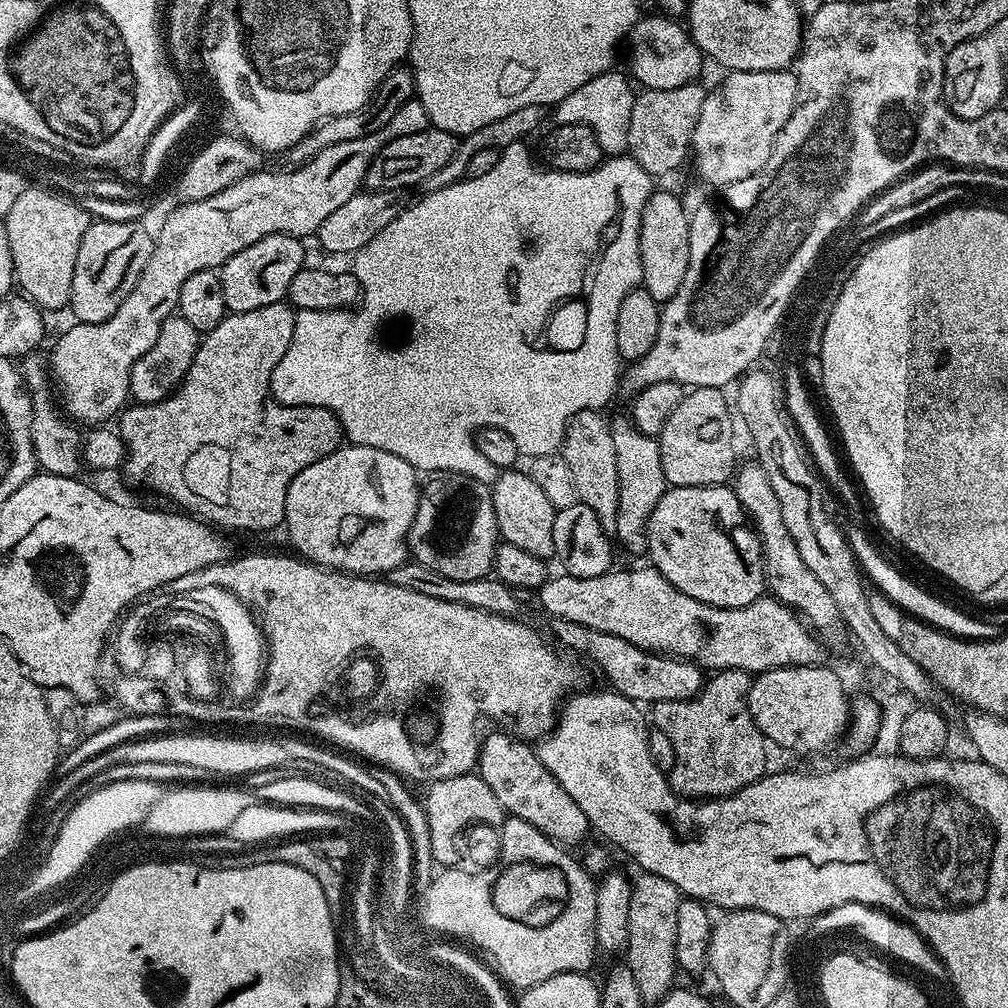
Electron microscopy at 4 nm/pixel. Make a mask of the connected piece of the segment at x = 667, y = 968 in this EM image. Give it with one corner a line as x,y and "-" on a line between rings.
640,872
637,877
632,880
626,963
630,974
634,974
634,982
638,982
638,994
642,994
645,1005
656,1006
677,983
678,906
682,894
674,882
666,882
658,874

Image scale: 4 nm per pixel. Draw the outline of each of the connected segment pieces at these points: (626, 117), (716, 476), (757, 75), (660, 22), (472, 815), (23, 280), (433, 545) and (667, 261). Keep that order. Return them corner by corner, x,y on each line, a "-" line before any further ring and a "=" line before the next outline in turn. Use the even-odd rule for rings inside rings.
619,70
598,74
598,78
590,78
590,82
578,86
578,90
566,94
566,98
554,105
557,125
584,124
593,131
603,155
608,158
623,156
628,152
630,110
634,110
637,93
632,92
633,81
625,73
624,76
=
693,388
685,391
682,402
678,402
678,406
674,410
674,414
670,414
670,418
666,418
666,426
659,434
660,453
662,454
662,474
666,474
669,485
673,488
685,488
686,486
710,486
711,484
728,484
733,479
734,473
737,471
736,452
732,449
732,416
734,420
734,412
730,407
730,400
724,397
725,393
718,388
=
762,70
761,72
734,72
729,71
728,76
716,89
709,91
702,102
702,110
698,114
698,122
694,126
694,134
692,135
692,146
690,149
691,159
696,159
696,172
708,184
721,184
727,186
734,182
742,182
742,178
750,178
768,165
770,158
770,150
774,150
774,142
778,138
778,134
782,130
782,126
786,126
786,122
790,118
790,114
796,108
796,74
792,70
=
663,14
656,16
641,15
633,24
630,33
630,44
632,40
632,49
628,52
628,64
632,67
630,76
641,89
644,90
674,90
678,86
686,86
697,79
696,76
706,65
706,57
700,48
692,40
687,27
675,19
669,18
=
479,774
455,776
431,781
427,785
428,793
422,796
426,821
430,828
430,850
434,854
437,865
459,865
462,855
461,836
474,824
491,824
499,826
504,823
506,813
502,802
494,795
494,790
486,786
=
28,186
18,194
9,212
2,216
10,242
15,283
37,308
49,313
59,308
67,309
72,299
74,261
78,259
78,246
82,246
82,234
86,234
90,223
87,210
76,204
79,203
75,199
61,193
=
438,472
429,475
425,480
428,481
423,481
418,510
414,514
414,522
408,531
411,559
446,578
455,580
477,580
489,575
492,572
498,543
491,487
469,476
463,476
461,472
=
653,191
646,202
640,219
640,257
642,258
642,287
648,291
650,298
663,302
678,294
682,278
686,278
686,266
690,266
690,219
689,209
672,192

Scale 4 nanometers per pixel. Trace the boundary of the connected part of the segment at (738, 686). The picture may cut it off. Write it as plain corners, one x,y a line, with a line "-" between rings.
725,668
709,675
697,696
688,700
657,700
651,705
651,723
674,746
674,766
666,775
677,796
732,796
765,775
769,745
748,709
752,681
747,672

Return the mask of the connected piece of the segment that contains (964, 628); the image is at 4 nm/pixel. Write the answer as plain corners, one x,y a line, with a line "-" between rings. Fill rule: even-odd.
847,523
845,525
847,542
855,555
857,565
869,580
869,583
884,596
890,598
892,604
899,606
905,613
916,620
923,621
933,628
946,632
957,639
990,640
996,639
1002,634
1002,628
992,622
984,622
964,611
952,606
930,591
922,588
912,579
904,576
894,565
890,564
874,546
869,536
862,530
859,523

